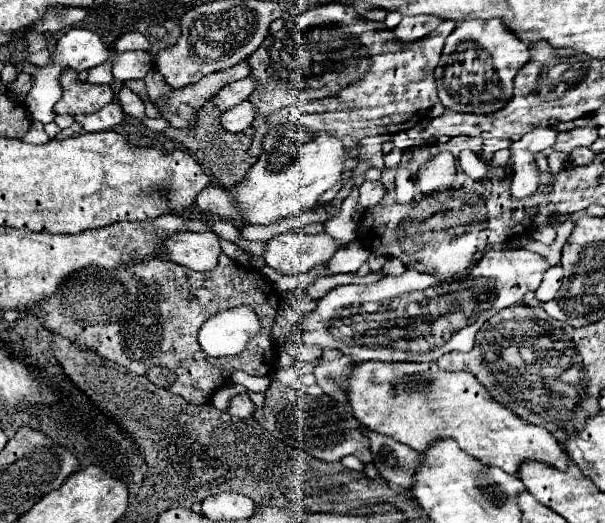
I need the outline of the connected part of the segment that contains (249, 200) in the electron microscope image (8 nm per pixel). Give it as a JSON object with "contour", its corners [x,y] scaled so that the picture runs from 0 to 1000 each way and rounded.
{"contour":[[[471,205],[445,224],[445,254],[435,266],[435,293],[408,327],[402,350],[385,358],[339,358],[326,373],[326,396],[339,407],[359,411],[408,430],[451,430],[464,419],[494,411],[501,400],[524,392],[527,377],[564,338],[570,296],[567,273],[547,262],[527,224]]]}

